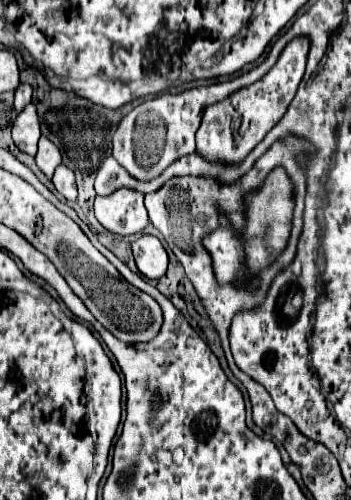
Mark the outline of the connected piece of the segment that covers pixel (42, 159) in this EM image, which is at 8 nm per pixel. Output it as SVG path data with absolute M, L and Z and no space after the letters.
M41 136L39 138L39 152L35 156L35 162L43 170L43 174L47 178L51 178L53 170L61 164L61 152L59 152L59 148L49 138Z

